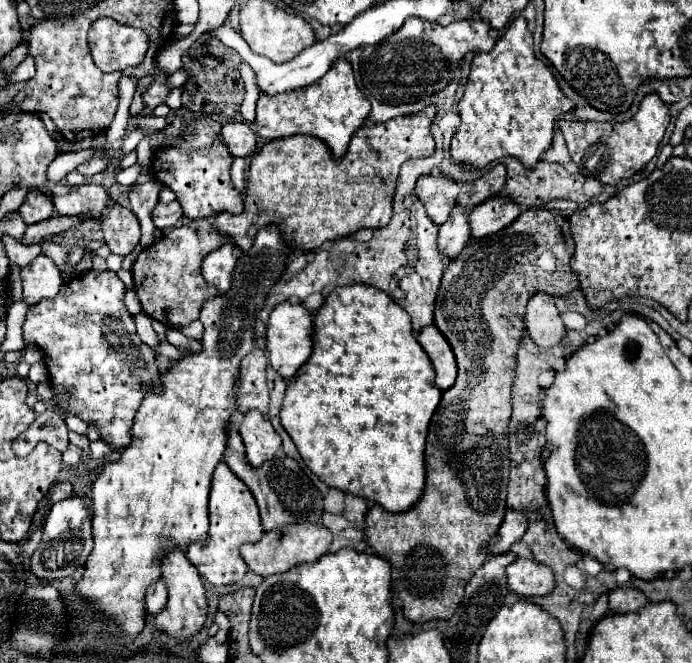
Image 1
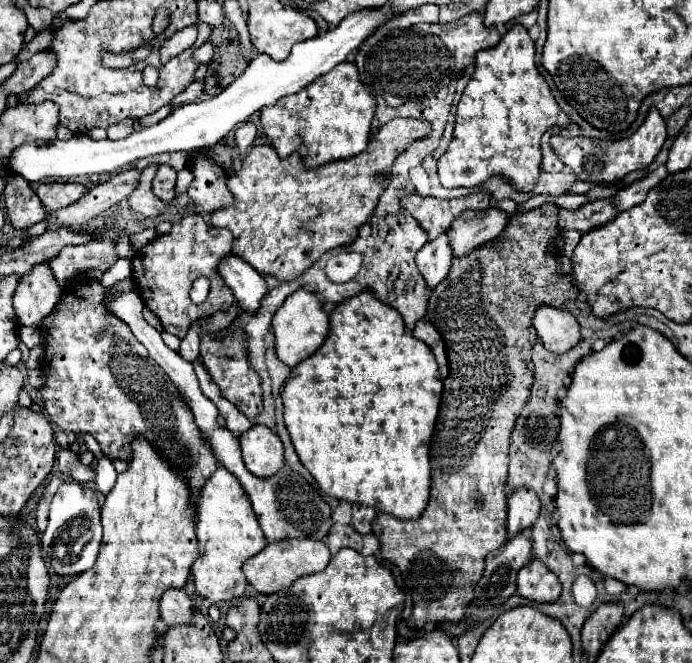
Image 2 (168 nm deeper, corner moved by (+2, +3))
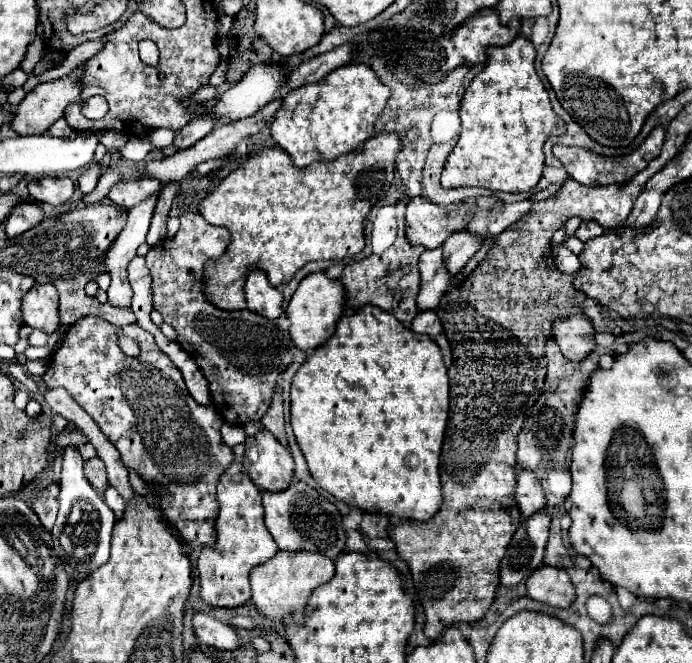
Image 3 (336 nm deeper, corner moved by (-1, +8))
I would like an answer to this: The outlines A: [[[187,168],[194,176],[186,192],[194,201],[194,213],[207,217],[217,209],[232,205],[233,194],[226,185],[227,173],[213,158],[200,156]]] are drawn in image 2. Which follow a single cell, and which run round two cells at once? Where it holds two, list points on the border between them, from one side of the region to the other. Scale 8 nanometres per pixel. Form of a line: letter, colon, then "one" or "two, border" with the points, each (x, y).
A: one

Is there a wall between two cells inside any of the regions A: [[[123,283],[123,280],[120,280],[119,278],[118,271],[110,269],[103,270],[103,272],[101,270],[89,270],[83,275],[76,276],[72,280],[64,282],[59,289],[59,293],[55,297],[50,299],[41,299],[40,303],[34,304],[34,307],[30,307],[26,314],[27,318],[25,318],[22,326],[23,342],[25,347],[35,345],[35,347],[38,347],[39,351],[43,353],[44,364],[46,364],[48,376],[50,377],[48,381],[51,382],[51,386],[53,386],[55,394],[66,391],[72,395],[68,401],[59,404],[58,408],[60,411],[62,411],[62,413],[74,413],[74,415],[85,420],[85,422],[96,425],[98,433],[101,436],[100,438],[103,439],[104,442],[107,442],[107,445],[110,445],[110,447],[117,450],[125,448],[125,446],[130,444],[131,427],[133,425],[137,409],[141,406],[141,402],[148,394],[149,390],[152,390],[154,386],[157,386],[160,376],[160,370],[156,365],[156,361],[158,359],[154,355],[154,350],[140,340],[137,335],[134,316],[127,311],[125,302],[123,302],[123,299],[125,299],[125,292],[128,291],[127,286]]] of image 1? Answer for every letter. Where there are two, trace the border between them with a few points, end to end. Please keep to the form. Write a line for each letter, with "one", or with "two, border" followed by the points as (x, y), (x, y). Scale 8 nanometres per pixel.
A: one

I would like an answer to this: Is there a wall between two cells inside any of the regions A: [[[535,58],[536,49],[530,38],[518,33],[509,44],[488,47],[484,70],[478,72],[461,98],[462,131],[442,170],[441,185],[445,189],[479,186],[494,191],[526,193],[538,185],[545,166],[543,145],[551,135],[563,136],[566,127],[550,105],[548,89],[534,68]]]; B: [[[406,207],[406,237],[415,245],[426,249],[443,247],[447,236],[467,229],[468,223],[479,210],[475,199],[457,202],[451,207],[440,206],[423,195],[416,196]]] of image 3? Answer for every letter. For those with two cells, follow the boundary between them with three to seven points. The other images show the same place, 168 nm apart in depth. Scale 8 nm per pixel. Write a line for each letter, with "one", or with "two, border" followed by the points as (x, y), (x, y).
A: one
B: one

